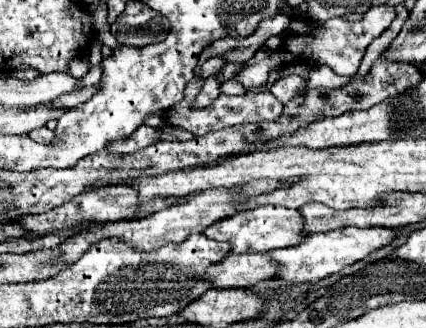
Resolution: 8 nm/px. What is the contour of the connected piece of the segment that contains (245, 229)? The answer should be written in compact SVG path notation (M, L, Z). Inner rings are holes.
M263 205L247 213L239 213L239 217L229 217L227 221L219 221L219 225L211 225L211 229L207 229L205 233L205 237L209 239L231 243L233 253L265 253L271 249L291 247L291 245L299 245L305 235L307 233L303 229L301 211L279 205Z

